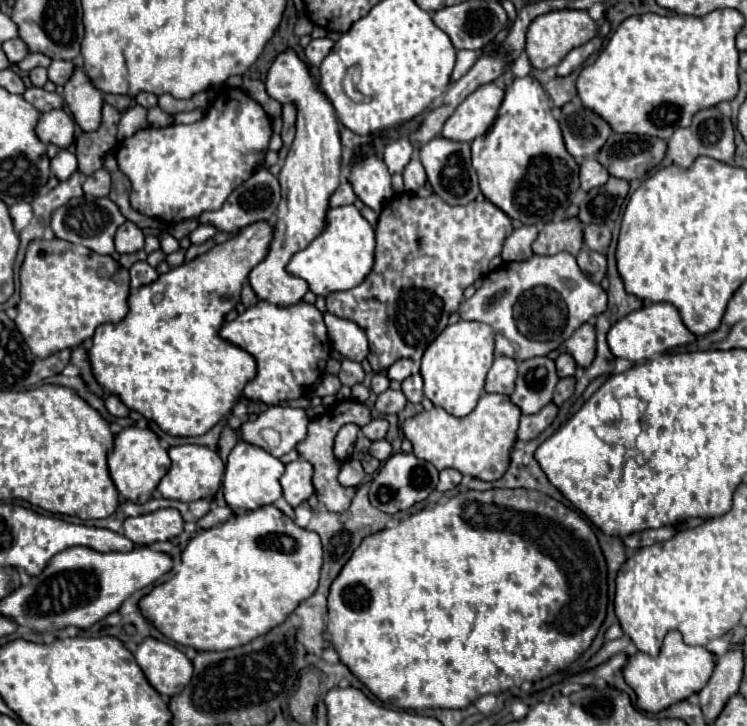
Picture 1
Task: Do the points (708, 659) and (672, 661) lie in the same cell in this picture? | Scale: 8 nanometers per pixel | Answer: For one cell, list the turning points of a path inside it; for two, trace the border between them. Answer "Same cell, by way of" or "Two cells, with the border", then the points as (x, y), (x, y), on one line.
Same cell, by way of (690, 665)

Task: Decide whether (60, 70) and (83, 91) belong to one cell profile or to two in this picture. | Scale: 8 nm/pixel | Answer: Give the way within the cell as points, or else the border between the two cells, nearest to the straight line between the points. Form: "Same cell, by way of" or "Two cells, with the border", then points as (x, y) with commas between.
Two cells, with the border (64, 86), (65, 83), (67, 83), (67, 81), (73, 76), (73, 73), (75, 72), (75, 69), (79, 66), (79, 64)

